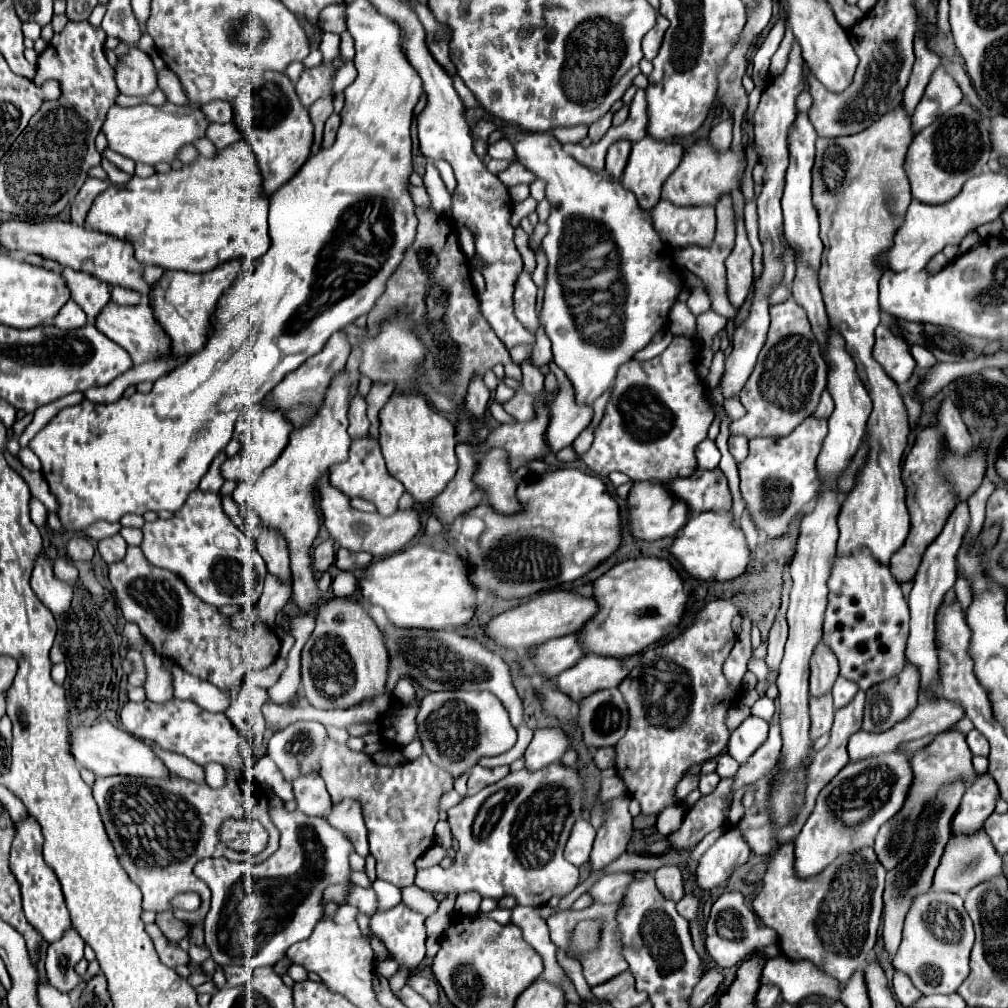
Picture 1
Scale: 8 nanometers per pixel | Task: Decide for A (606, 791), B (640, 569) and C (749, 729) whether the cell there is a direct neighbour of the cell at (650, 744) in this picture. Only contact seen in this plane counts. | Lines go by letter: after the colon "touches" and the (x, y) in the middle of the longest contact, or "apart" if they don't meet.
A: touches (623, 784)
B: touches (647, 647)
C: touches (727, 741)

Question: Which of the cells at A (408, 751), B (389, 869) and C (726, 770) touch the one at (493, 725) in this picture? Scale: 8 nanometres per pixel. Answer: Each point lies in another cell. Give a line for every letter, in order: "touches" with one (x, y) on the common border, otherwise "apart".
A: touches (421, 743)
B: touches (438, 766)
C: apart

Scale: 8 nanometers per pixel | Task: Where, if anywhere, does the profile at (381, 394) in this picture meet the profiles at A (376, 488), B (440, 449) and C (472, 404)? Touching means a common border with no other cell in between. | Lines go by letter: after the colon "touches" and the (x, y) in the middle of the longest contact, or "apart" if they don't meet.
A: touches (373, 437)
B: touches (378, 414)
C: apart

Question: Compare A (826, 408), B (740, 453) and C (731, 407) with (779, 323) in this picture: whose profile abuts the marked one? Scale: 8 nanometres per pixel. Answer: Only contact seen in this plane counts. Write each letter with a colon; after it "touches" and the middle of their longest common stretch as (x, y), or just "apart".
A: touches (819, 401)
B: touches (740, 434)
C: touches (743, 406)

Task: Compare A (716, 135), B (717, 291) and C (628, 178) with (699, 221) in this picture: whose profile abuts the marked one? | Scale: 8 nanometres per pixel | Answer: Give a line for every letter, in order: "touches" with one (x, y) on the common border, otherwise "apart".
A: apart
B: touches (713, 237)
C: touches (655, 204)

